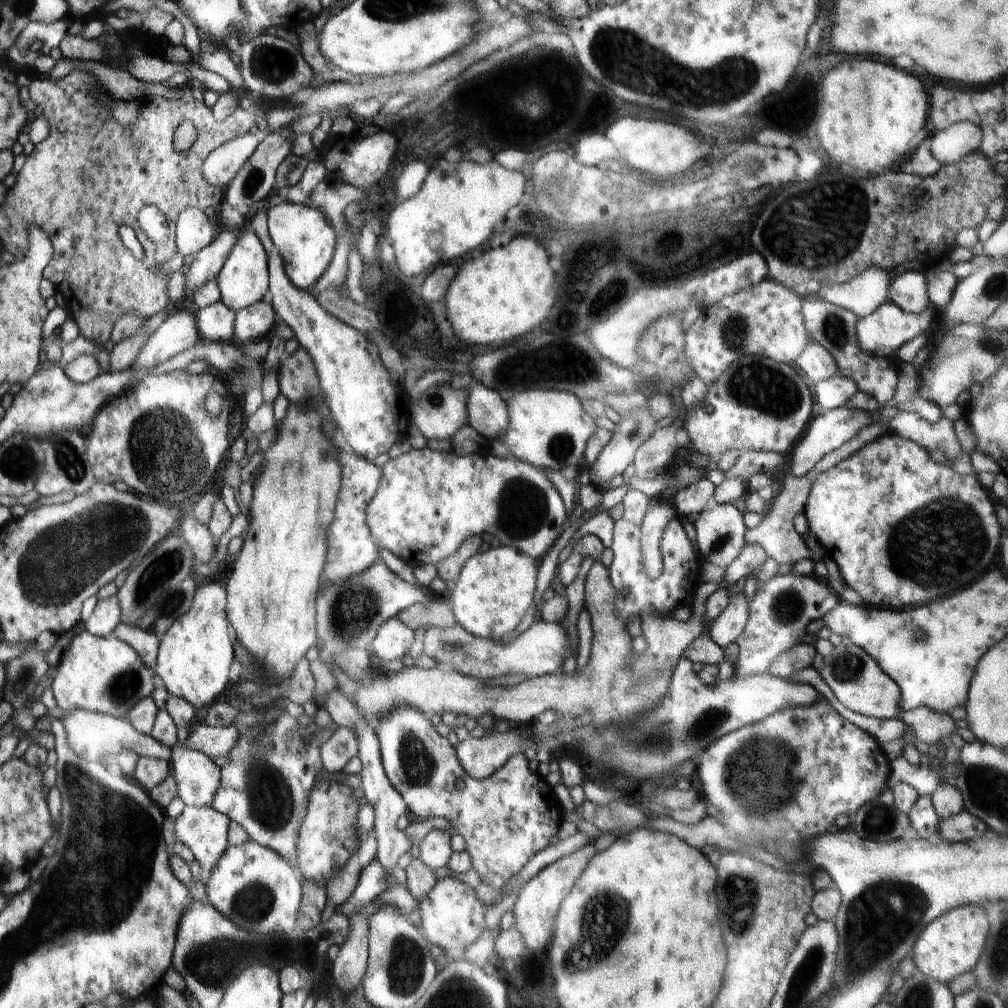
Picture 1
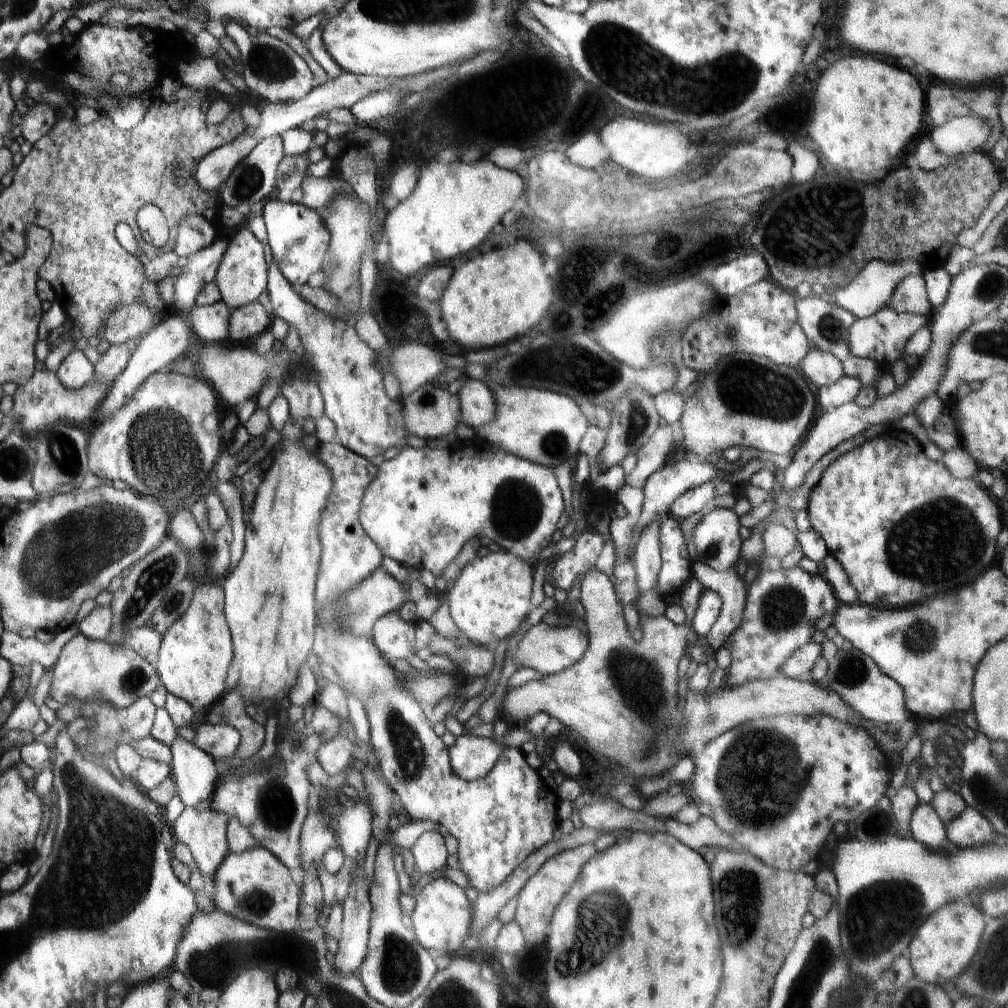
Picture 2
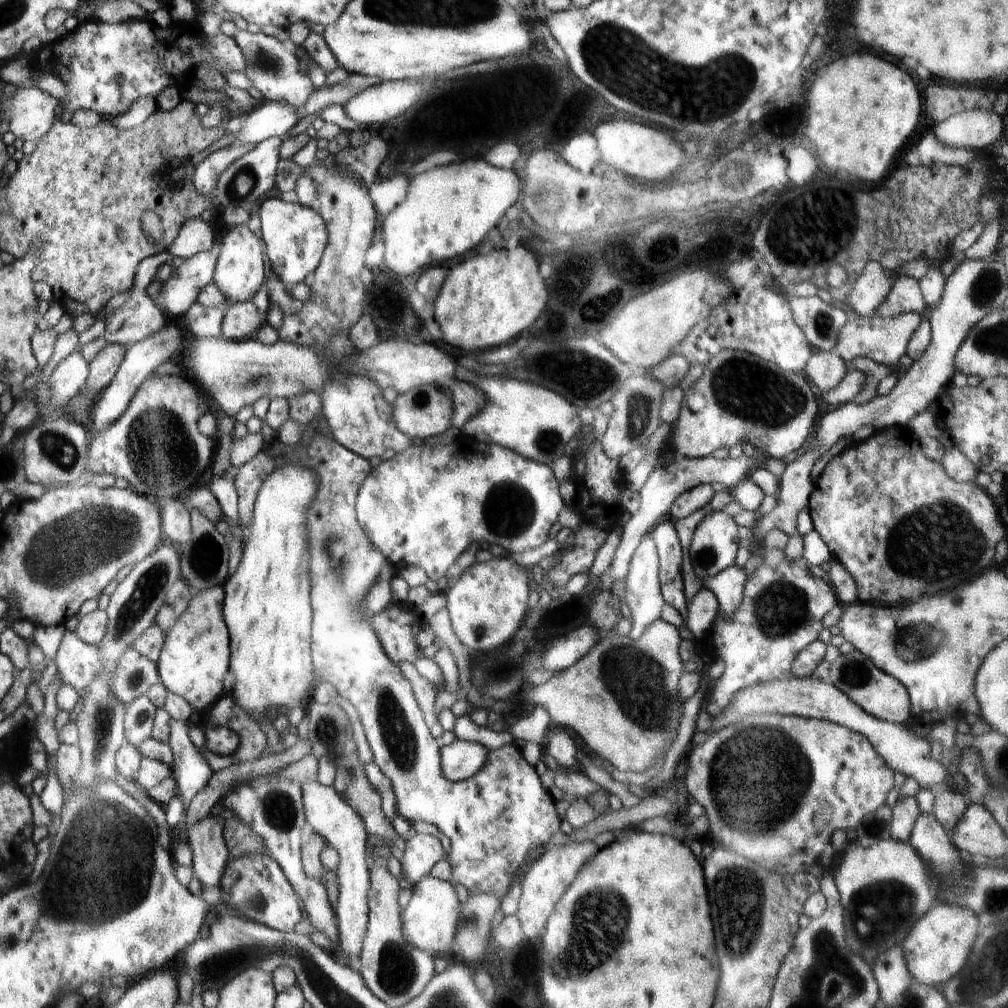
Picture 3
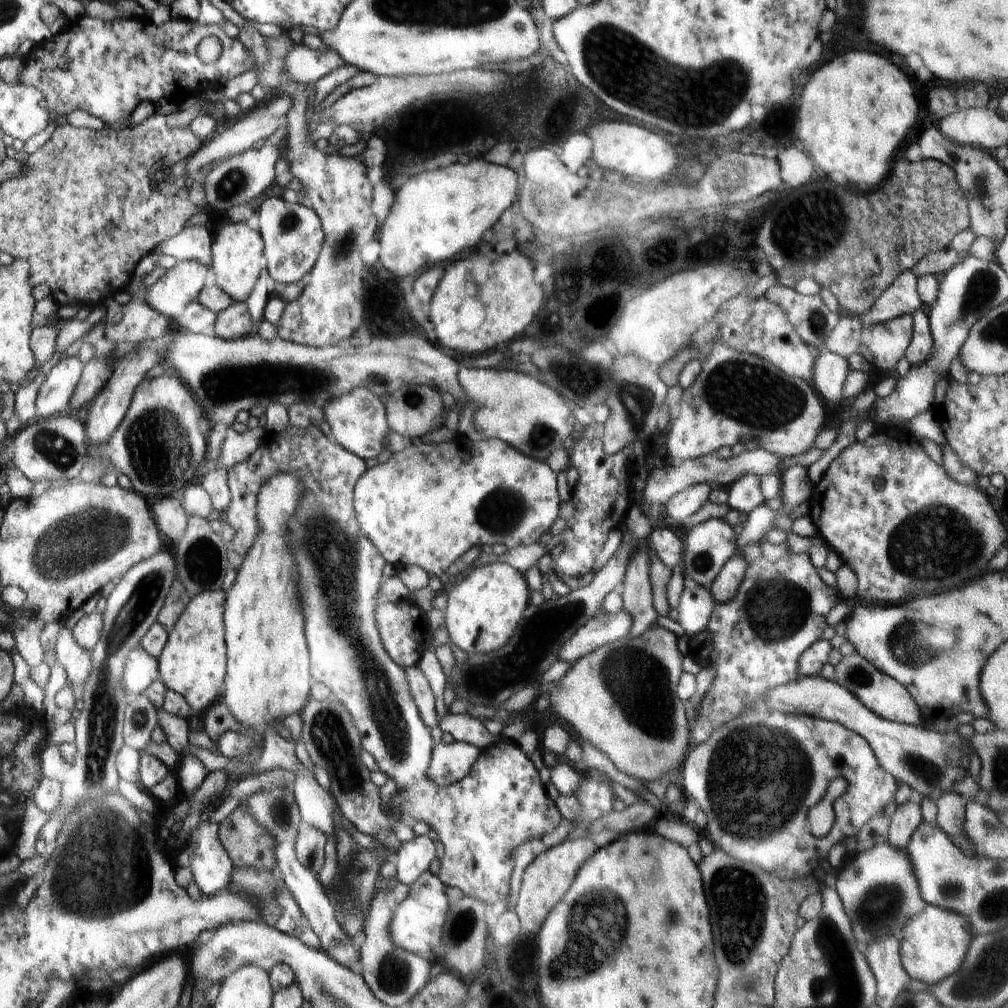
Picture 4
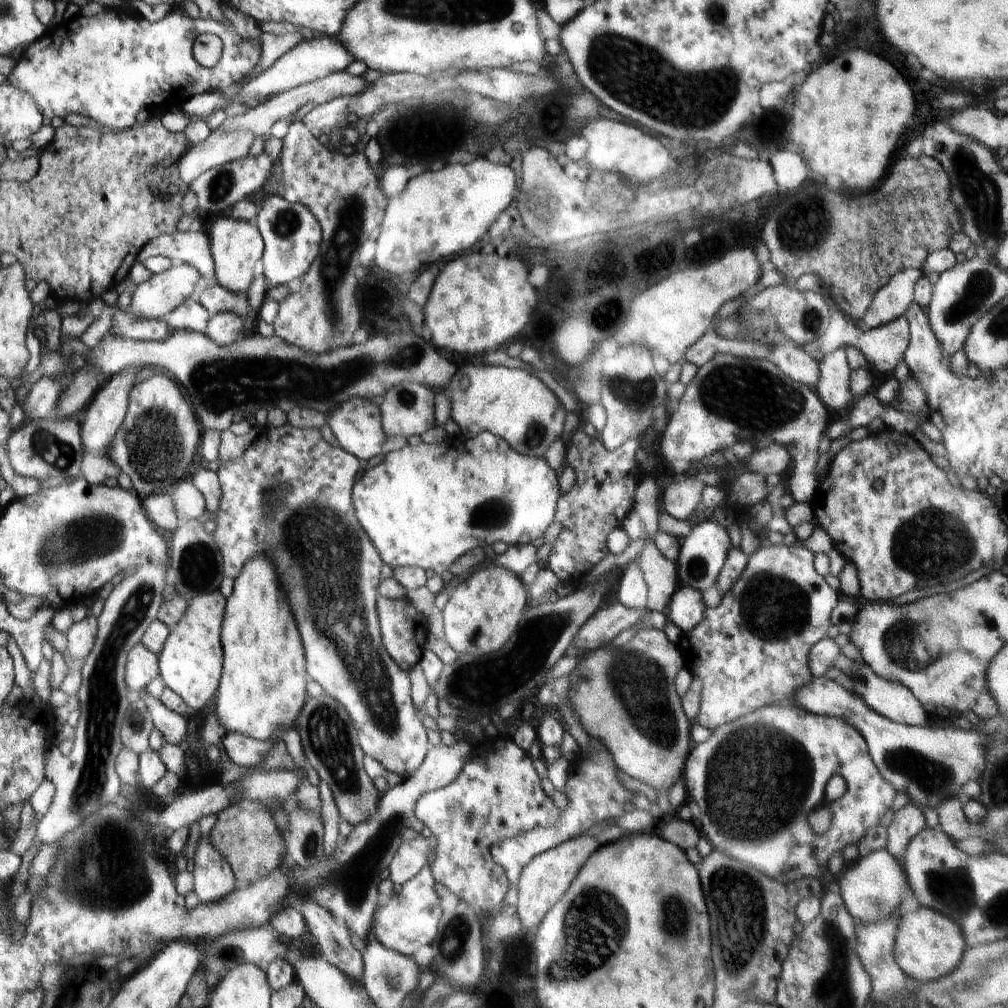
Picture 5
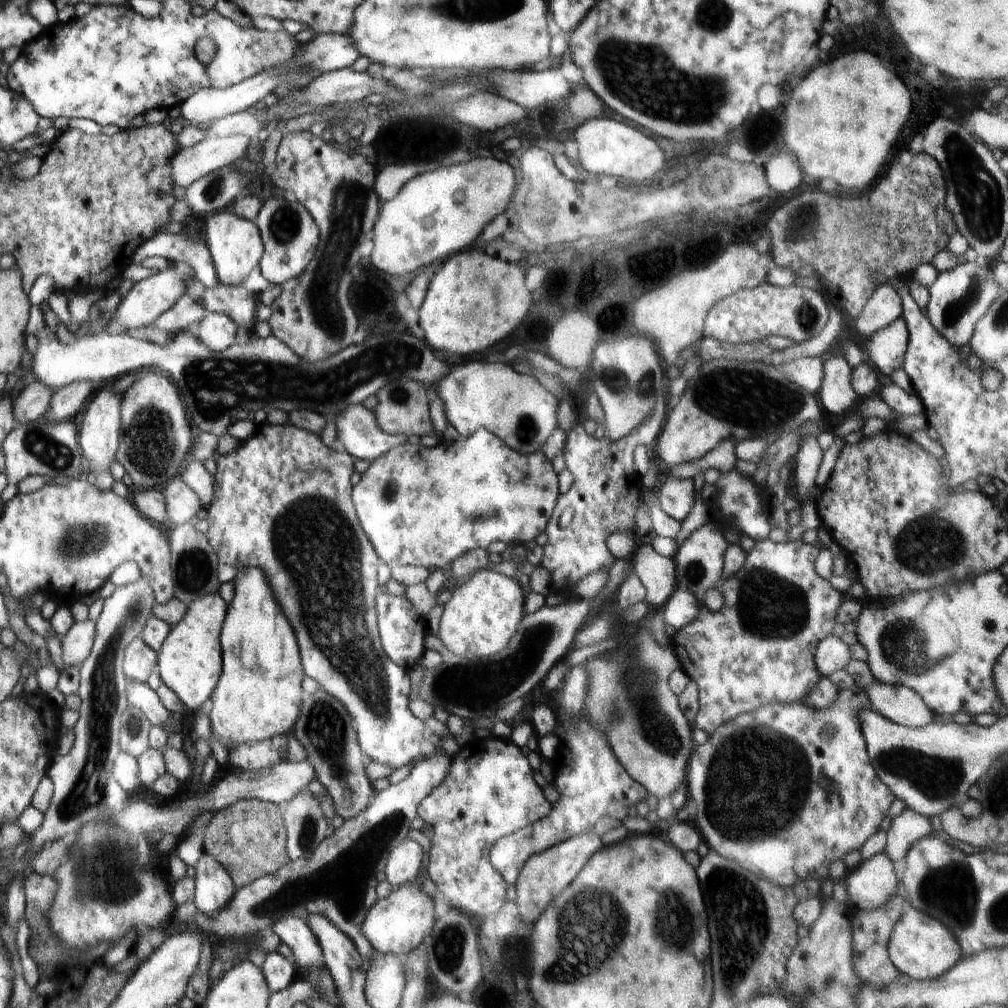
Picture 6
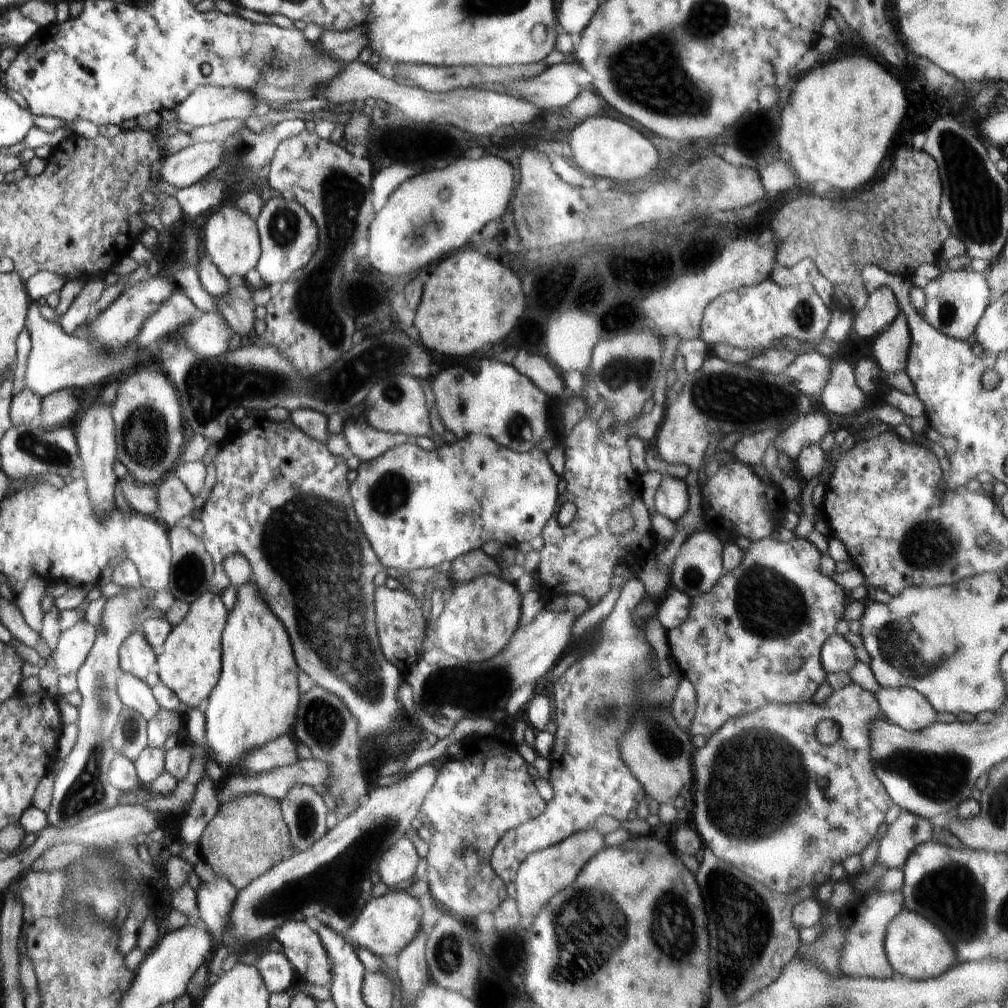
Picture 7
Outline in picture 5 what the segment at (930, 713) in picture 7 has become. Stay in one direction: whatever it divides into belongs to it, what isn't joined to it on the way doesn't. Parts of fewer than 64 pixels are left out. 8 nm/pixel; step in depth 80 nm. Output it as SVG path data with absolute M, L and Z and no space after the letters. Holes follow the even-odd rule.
M858 659L856 662L858 663L856 670L846 671L846 676L852 678L854 694L860 697L874 712L895 723L919 727L930 724L930 718L924 707L908 688L899 682L889 681L878 676L862 659Z

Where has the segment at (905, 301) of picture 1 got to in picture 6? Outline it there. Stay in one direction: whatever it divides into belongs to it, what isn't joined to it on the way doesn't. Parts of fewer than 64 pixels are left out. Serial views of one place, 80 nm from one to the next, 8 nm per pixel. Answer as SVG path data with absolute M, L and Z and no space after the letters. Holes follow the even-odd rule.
M884 283L873 290L870 298L856 319L856 330L860 335L868 337L892 324L903 313L901 296L897 288Z

